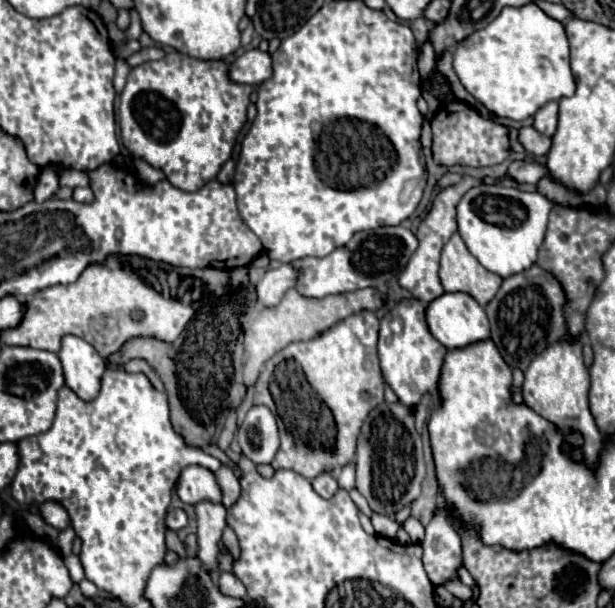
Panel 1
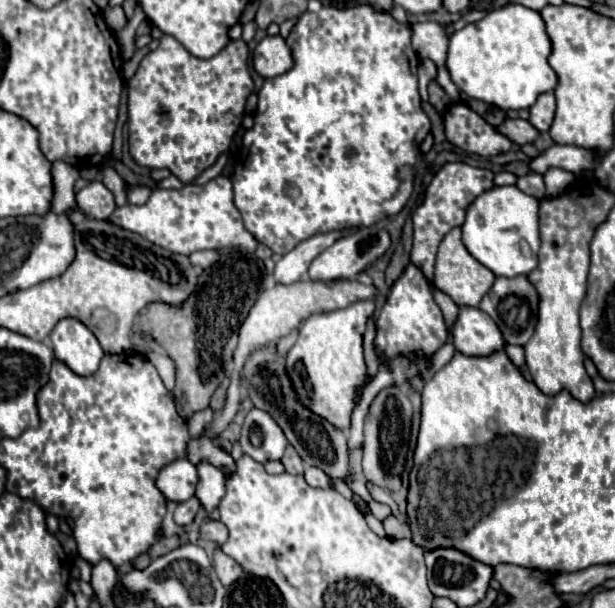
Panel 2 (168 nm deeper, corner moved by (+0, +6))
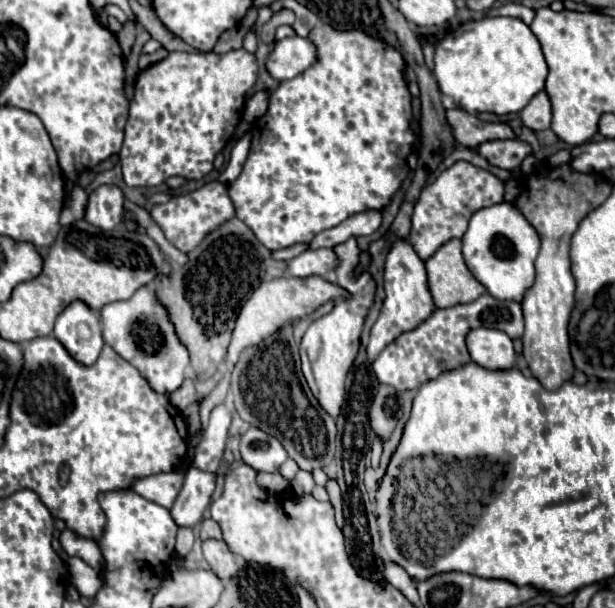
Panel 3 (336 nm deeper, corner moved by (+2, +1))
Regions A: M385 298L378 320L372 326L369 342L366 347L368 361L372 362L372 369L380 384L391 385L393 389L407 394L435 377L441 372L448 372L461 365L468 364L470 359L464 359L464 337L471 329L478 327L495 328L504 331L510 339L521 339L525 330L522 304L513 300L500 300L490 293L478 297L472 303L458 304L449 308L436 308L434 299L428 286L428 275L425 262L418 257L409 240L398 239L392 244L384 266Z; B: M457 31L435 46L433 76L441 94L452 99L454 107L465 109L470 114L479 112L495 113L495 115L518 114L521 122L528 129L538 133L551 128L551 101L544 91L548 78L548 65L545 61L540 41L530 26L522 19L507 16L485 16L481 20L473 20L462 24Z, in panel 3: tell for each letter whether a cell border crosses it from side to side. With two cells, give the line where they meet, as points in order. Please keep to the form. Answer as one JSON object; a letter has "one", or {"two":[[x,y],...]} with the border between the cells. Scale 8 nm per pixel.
{"A":{"two":[[437,308],[419,325],[411,330],[402,332],[392,340],[372,362]]},"B":{"two":[[543,90],[540,90],[518,114]]}}

